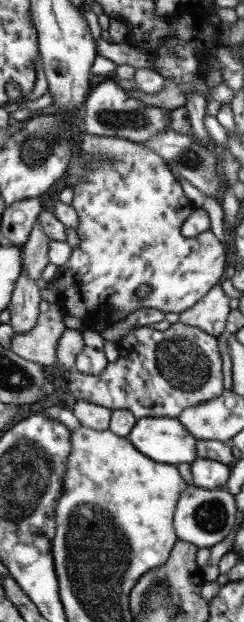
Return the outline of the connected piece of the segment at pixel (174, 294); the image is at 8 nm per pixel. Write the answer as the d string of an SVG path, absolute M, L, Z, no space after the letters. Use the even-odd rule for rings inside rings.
M84 134L82 143L79 146L82 146L82 149L84 149L84 174L71 188L74 190L72 206L79 213L79 228L77 232L80 237L80 244L78 245L80 248L75 248L72 251L69 261L65 265L57 267L54 278L49 281L52 285L58 285L60 307L65 311L64 314L70 325L79 327L83 331L86 329L94 330L101 321L109 326L113 322L108 314L113 313L116 309L130 314L135 313L137 309L143 309L143 307L153 307L153 309L161 310L164 313L181 314L187 309L193 308L195 304L199 303L199 300L202 300L217 284L223 281L225 267L227 267L225 261L227 259L225 259L225 249L223 249L221 241L212 232L201 232L192 238L185 237L181 233L182 223L185 223L189 219L189 215L198 207L185 195L185 191L183 191L183 187L181 187L179 178L175 175L174 170L167 167L166 161L154 149L148 148L141 142L118 137ZM143 285L149 285L151 291L141 297L139 289Z

